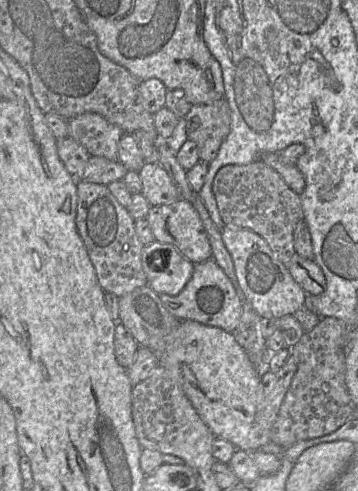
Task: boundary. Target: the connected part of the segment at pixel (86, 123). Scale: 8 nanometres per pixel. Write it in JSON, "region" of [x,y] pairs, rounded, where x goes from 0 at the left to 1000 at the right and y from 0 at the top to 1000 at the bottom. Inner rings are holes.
{"region":[[[232,230],[190,244],[193,279],[235,297],[254,318],[332,328],[330,299],[346,267],[271,230]]]}

